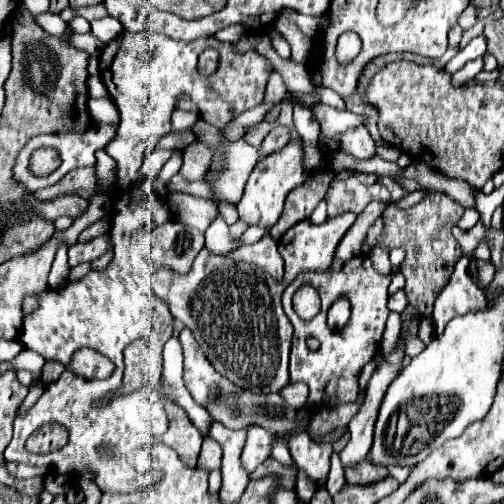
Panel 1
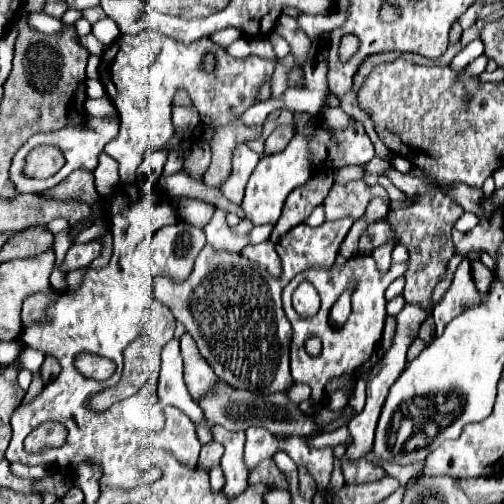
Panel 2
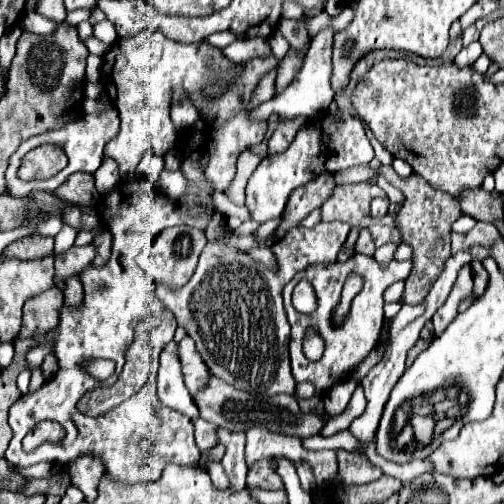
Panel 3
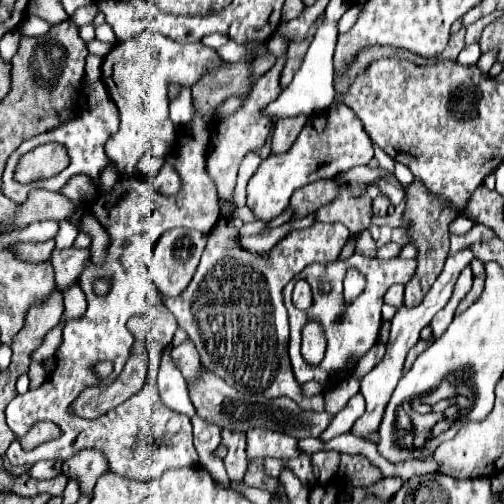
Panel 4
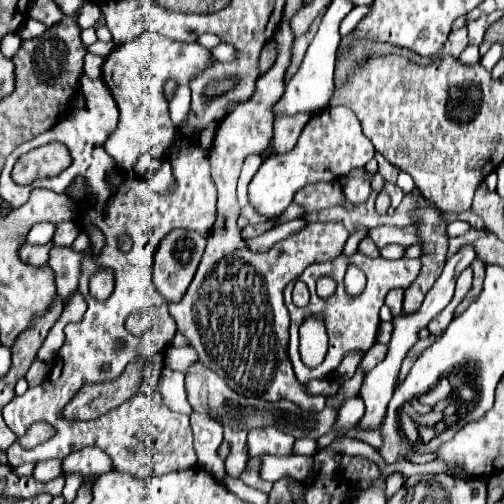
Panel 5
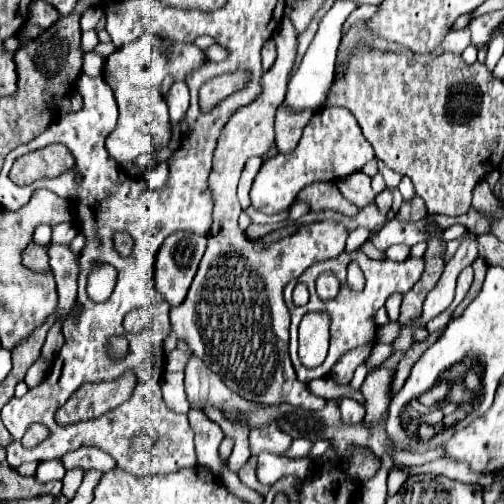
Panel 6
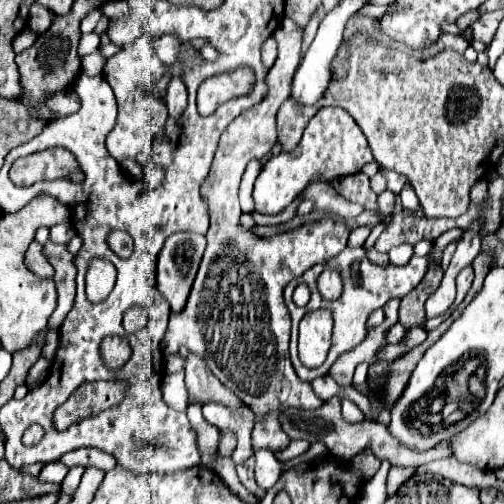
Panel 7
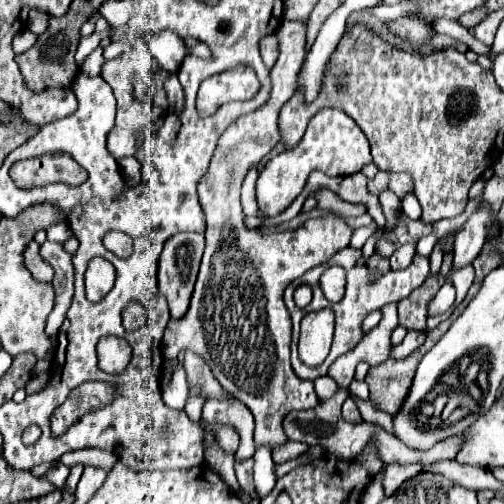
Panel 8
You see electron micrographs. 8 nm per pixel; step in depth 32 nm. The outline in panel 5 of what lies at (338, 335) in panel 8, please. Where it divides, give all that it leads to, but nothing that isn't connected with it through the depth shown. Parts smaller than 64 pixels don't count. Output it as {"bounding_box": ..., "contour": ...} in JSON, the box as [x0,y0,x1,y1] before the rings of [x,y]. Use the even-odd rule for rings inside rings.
{"bounding_box":[284,252,420,384],"contour":[[[356,252],[356,254],[348,256],[348,258],[346,256],[338,256],[336,260],[308,266],[302,272],[302,280],[310,288],[310,294],[312,294],[310,304],[306,308],[296,308],[290,298],[284,298],[284,302],[288,306],[288,312],[290,312],[290,362],[294,366],[298,382],[306,384],[308,380],[326,380],[326,378],[332,378],[332,374],[342,364],[342,360],[344,360],[346,354],[350,354],[350,352],[366,352],[376,342],[376,334],[378,334],[378,326],[380,326],[378,312],[380,312],[380,308],[384,304],[384,296],[388,294],[388,290],[392,290],[396,286],[406,288],[416,278],[418,270],[420,270],[420,260],[418,258],[414,258],[414,260],[408,260],[408,258],[386,260],[386,258],[368,258],[368,256],[360,254],[360,252]],[[350,264],[358,266],[366,274],[366,278],[368,278],[368,284],[366,284],[364,292],[360,296],[356,296],[356,298],[348,298],[346,292],[344,292],[344,274],[346,274],[346,268]],[[320,276],[334,278],[336,290],[338,290],[338,300],[334,300],[334,294],[330,298],[320,298],[316,294],[316,280]],[[310,314],[322,314],[326,330],[328,330],[328,338],[330,338],[326,360],[320,366],[316,366],[316,368],[308,368],[300,360],[300,354],[298,354],[298,328],[302,326],[302,322],[306,320],[306,316],[310,316]]]}

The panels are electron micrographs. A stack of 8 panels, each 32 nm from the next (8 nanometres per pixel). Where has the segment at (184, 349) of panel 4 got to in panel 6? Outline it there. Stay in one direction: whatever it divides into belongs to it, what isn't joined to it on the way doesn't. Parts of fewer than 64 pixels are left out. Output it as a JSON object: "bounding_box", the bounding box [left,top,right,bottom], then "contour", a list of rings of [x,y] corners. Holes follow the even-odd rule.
{"bounding_box":[166,348,194,372],"contour":[[[180,348],[168,352],[168,356],[166,356],[166,370],[172,370],[172,372],[180,370],[180,372],[184,372],[184,368],[186,368],[186,364],[188,364],[188,360],[192,356],[194,354],[190,350],[180,350]]]}

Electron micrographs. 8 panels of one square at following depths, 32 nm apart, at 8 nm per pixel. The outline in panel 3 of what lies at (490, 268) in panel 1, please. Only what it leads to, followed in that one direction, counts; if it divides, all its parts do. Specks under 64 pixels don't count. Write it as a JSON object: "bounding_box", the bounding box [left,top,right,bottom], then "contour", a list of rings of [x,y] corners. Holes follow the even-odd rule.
{"bounding_box":[470,260,490,296],"contour":[[[472,260],[470,266],[472,266],[472,274],[474,274],[474,294],[476,294],[476,296],[482,296],[482,294],[486,292],[486,286],[488,286],[490,276],[488,276],[488,272],[482,268],[482,262]]]}

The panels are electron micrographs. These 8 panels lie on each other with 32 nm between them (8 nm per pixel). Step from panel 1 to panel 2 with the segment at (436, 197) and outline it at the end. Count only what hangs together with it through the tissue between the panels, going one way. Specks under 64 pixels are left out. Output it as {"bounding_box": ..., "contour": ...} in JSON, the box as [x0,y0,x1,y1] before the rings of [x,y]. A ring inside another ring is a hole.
{"bounding_box":[386,172,464,306],"contour":[[[386,172],[386,176],[406,194],[406,196],[418,196],[418,200],[410,208],[402,210],[388,210],[386,222],[390,224],[392,230],[392,242],[394,246],[404,244],[408,248],[408,270],[406,270],[406,288],[404,288],[404,298],[408,304],[420,304],[428,306],[432,288],[444,278],[444,272],[448,270],[448,260],[456,256],[456,248],[452,242],[452,226],[454,222],[464,214],[460,204],[456,204],[446,192],[432,188],[424,184],[416,176],[400,174],[400,172]]]}

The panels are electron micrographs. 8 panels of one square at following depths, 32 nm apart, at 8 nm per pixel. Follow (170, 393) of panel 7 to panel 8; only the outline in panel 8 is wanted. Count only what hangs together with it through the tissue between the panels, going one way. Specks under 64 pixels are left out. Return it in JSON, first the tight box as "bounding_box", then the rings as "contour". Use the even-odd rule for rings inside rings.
{"bounding_box":[162,372,188,410],"contour":[[[174,372],[168,384],[162,388],[162,398],[166,406],[174,410],[184,410],[186,400],[188,400],[188,386],[186,386],[186,374],[184,372]]]}

